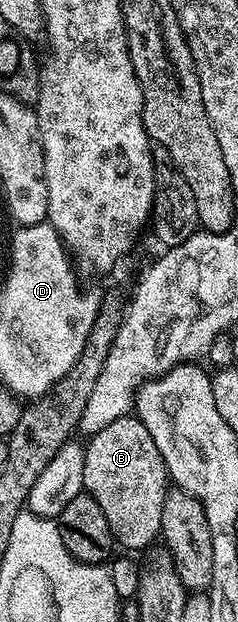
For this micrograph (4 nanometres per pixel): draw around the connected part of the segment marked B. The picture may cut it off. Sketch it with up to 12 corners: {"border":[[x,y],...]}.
{"border":[[128,415],[90,434],[83,488],[127,549],[154,546],[167,468]]}

